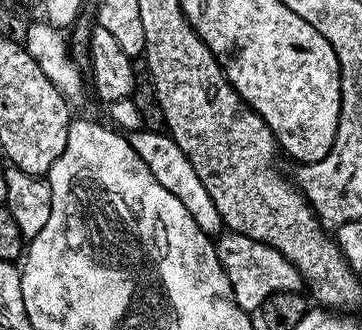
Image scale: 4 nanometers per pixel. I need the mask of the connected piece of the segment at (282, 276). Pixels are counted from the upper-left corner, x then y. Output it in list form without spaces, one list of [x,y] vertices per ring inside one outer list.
[[[222,231],[221,237],[216,237],[215,247],[217,249],[217,257],[223,266],[223,270],[227,274],[227,278],[231,282],[231,290],[233,291],[233,300],[240,308],[250,314],[256,313],[261,307],[261,303],[267,298],[271,298],[271,294],[276,292],[301,292],[303,281],[301,271],[296,268],[287,258],[283,258],[283,254],[279,250],[275,250],[271,246],[267,246],[263,242],[255,242],[251,238],[247,238],[238,232]]]

